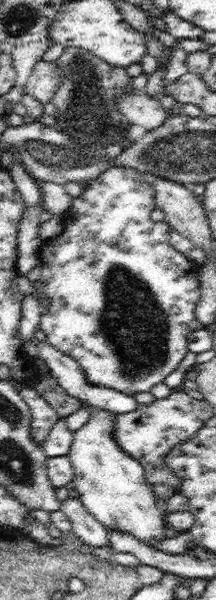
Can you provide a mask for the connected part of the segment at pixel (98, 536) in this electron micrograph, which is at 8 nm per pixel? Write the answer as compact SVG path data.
M66 498L60 502L60 510L68 516L72 522L72 534L76 534L78 540L84 544L96 548L96 546L108 546L108 528L96 520L78 498Z

